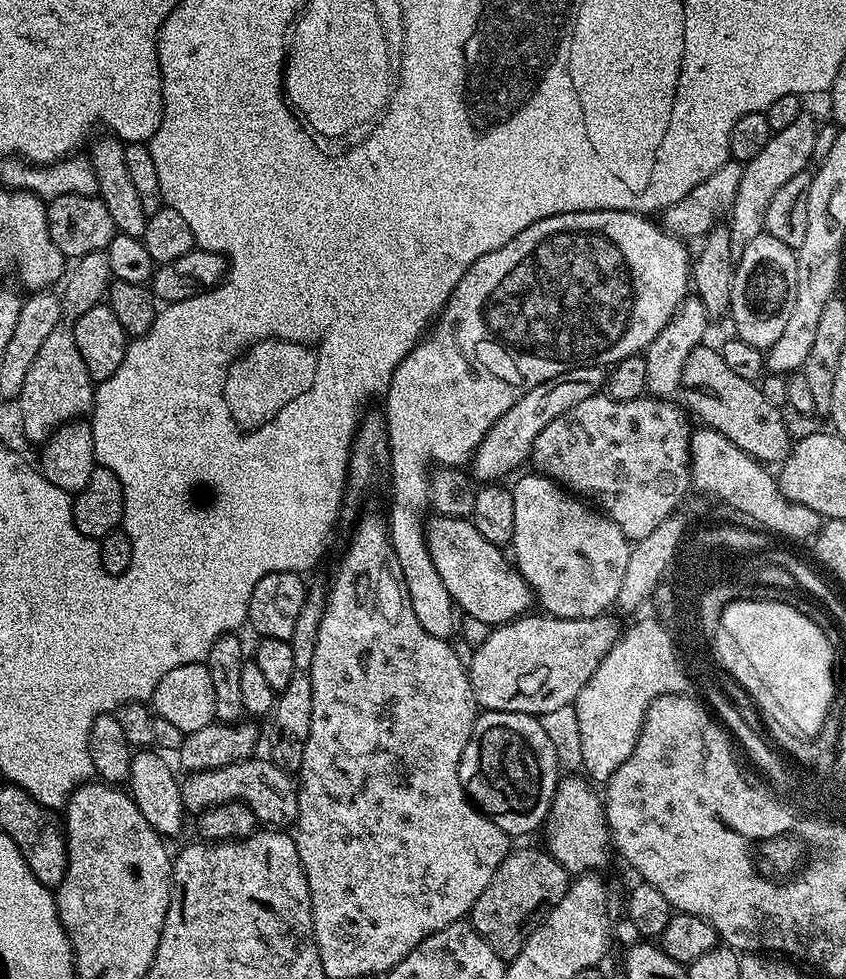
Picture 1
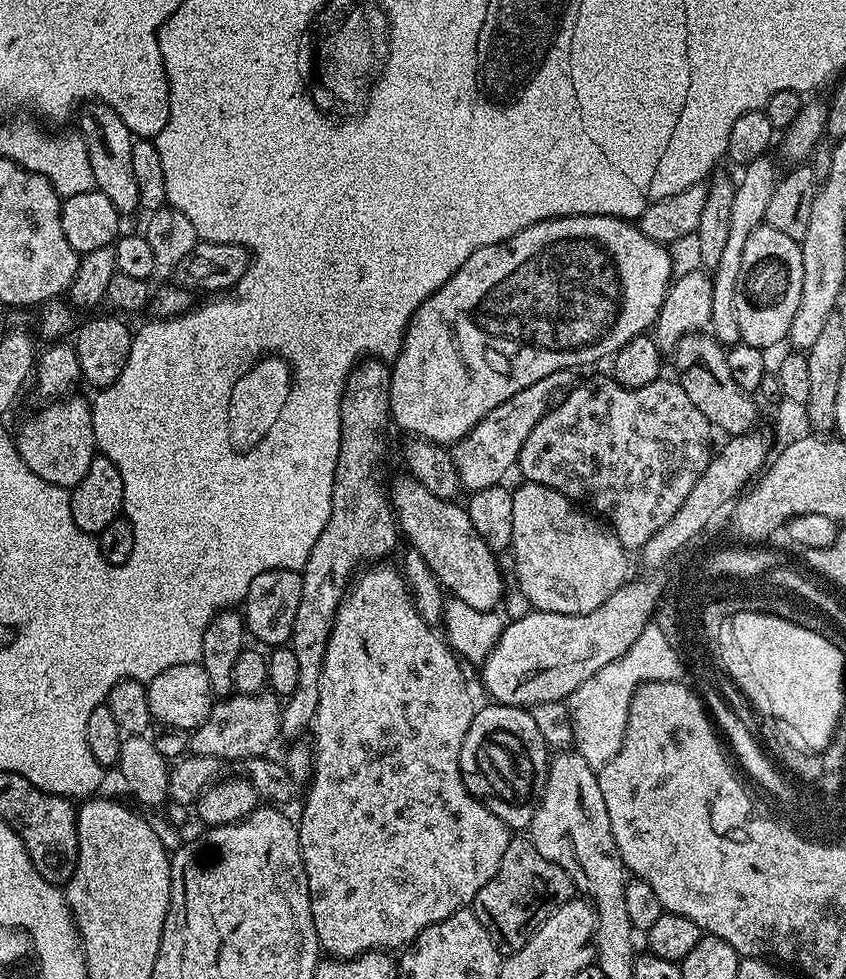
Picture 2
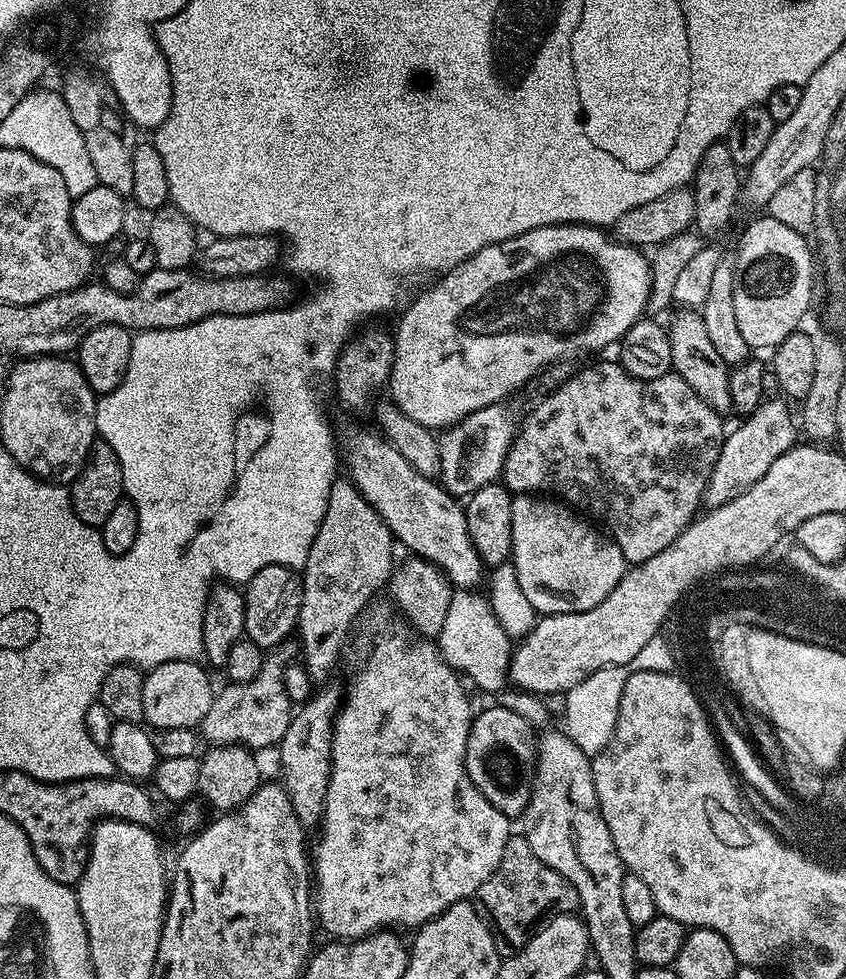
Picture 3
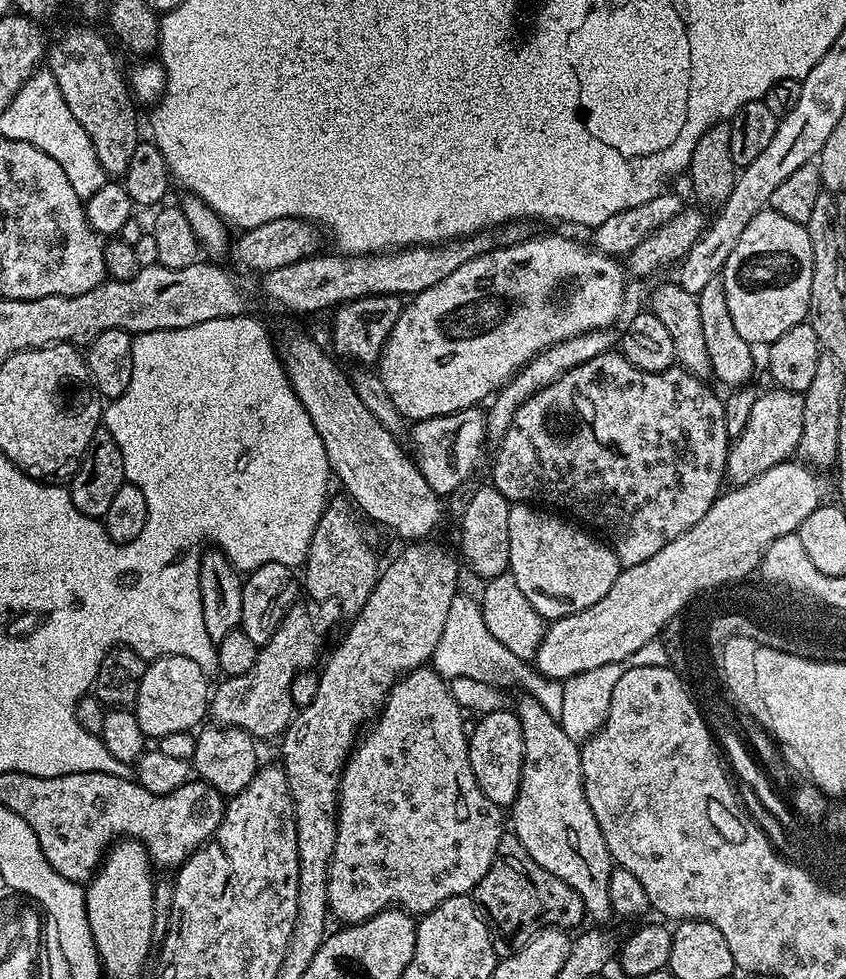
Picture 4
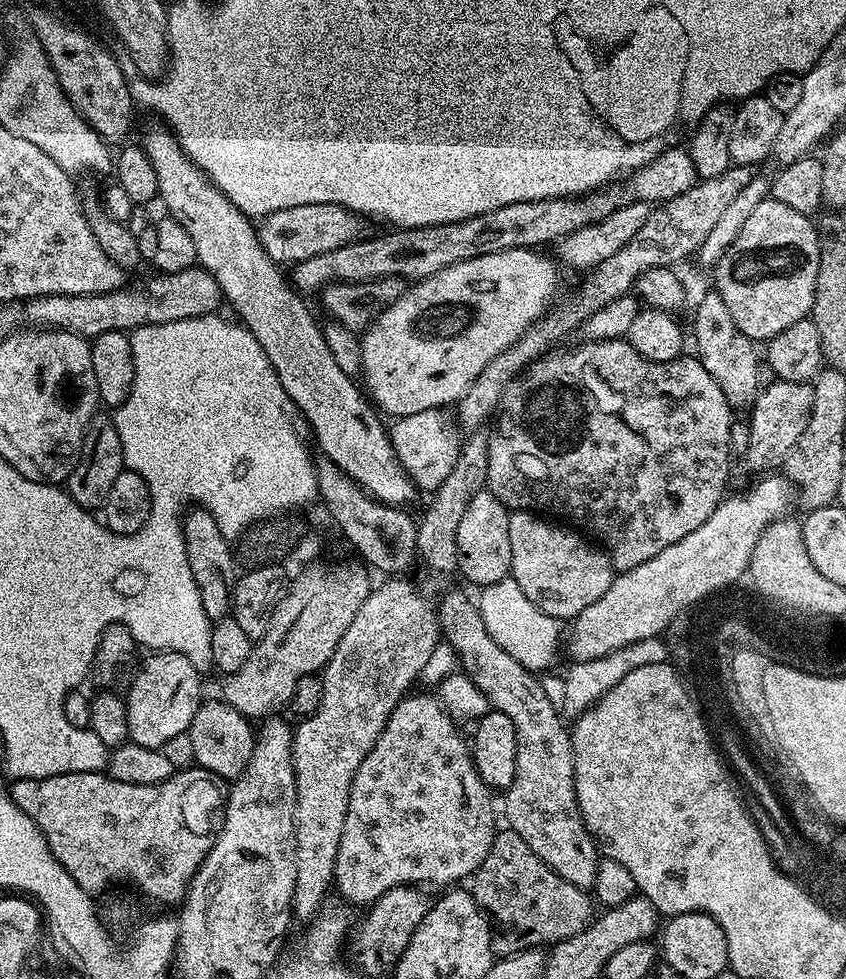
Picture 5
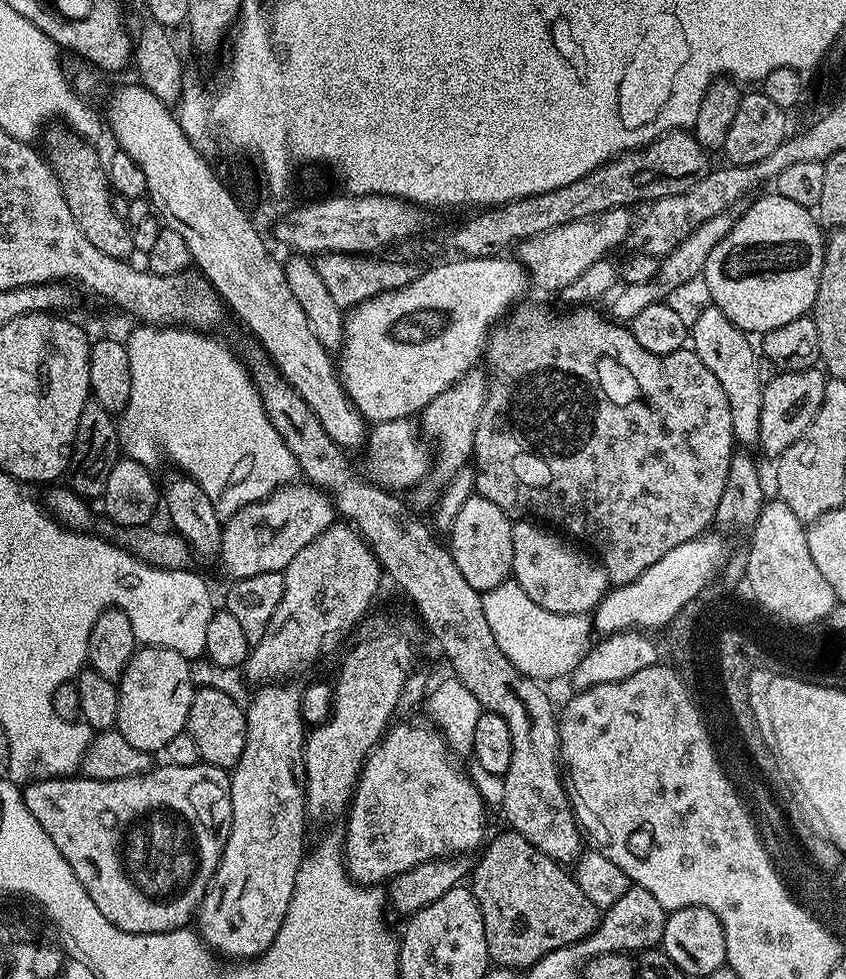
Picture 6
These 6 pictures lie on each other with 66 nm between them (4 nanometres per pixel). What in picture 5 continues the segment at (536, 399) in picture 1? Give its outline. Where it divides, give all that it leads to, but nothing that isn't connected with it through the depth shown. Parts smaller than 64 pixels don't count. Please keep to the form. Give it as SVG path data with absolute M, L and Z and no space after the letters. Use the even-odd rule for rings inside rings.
M444 408L422 410L418 414L399 417L393 423L396 425L391 425L390 428L394 454L398 462L404 467L404 472L412 479L412 483L424 494L431 494L438 486L442 486L446 474L450 474L450 470L454 470L454 466L460 460L462 432L454 423L453 417L449 413L448 417L446 413Z

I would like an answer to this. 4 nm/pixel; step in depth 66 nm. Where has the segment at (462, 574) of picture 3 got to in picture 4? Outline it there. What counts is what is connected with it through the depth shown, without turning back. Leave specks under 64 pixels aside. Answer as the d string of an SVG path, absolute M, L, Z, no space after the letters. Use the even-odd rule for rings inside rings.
M292 336L288 341L285 342L284 348L282 344L282 359L284 362L284 370L288 373L288 381L290 386L294 390L294 394L298 398L298 402L302 402L302 406L306 410L306 414L310 414L310 422L314 422L314 430L318 434L318 438L322 438L322 446L326 446L326 458L328 459L328 466L333 477L336 476L340 479L341 484L352 494L350 495L350 500L353 505L361 513L365 512L370 519L374 520L376 523L381 524L384 528L389 528L392 532L397 532L398 535L404 539L404 542L420 542L428 536L436 527L440 524L440 519L444 516L444 508L442 505L442 497L438 495L434 489L430 486L430 482L426 482L426 478L422 478L420 473L420 467L416 465L415 459L411 455L408 456L406 453L400 449L401 441L397 437L390 434L390 430L386 430L386 426L382 426L382 422L378 422L378 418L374 418L374 414L370 414L370 410L366 410L366 406L362 406L362 398L358 398L358 394L354 394L354 386L352 385L351 379L339 368L341 365L337 363L331 355L327 356L318 345L312 340L307 340L304 336Z

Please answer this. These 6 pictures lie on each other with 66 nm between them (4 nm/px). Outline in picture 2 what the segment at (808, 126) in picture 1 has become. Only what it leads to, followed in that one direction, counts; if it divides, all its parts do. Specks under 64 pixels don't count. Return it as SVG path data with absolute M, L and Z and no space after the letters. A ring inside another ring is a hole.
M760 156L754 162L743 165L742 172L744 177L739 177L736 193L734 194L734 203L730 210L730 231L726 247L722 253L722 259L718 262L718 266L711 273L712 281L712 301L710 302L710 322L708 328L710 335L722 345L731 346L741 343L740 331L738 330L738 313L734 310L734 294L738 290L738 274L742 270L742 253L746 250L746 238L750 238L750 234L754 234L754 230L758 230L766 218L766 205L770 203L770 194L774 194L776 182L780 179L781 169L776 169L776 164L772 158L768 156Z

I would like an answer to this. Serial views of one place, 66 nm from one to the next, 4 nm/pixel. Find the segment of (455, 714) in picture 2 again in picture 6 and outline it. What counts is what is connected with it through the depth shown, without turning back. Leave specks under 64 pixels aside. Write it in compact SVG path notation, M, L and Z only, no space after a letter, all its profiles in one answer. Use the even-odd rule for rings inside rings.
M421 720L393 723L384 733L384 739L369 752L360 770L360 779L346 808L348 825L342 835L344 866L357 884L380 886L422 862L468 854L464 852L475 853L485 843L484 800L475 782L460 772L439 731Z

